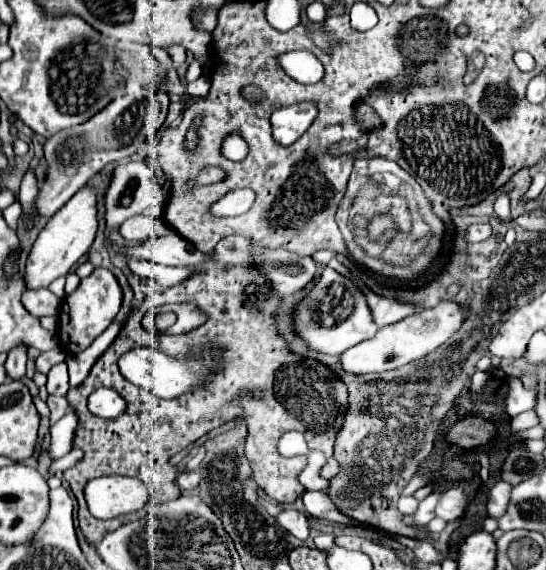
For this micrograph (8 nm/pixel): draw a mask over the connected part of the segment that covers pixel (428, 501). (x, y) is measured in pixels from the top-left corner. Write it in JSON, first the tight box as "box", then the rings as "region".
{"box":[413,490,443,526],"region":[[[437,490],[437,492],[433,492],[429,498],[425,498],[425,500],[419,504],[417,512],[413,514],[413,522],[415,522],[417,526],[425,526],[425,524],[429,524],[429,522],[435,518],[435,506],[437,506],[441,494],[443,494],[443,490]]]}

